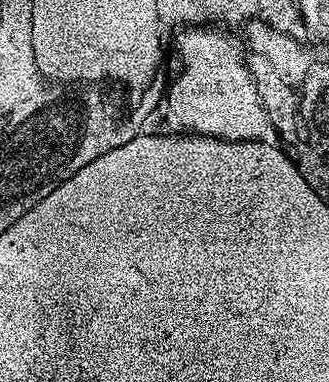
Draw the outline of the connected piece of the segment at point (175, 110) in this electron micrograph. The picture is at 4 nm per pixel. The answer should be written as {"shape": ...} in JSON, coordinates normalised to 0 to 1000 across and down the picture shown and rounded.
{"shape":[[[647,65],[568,68],[538,81],[523,131],[541,139],[541,196],[502,228],[486,259],[486,298],[508,343],[559,351],[617,351],[684,372],[833,372],[839,353],[821,298],[784,249],[784,217],[760,194],[751,144],[739,123],[696,99],[675,73],[647,79]]]}

